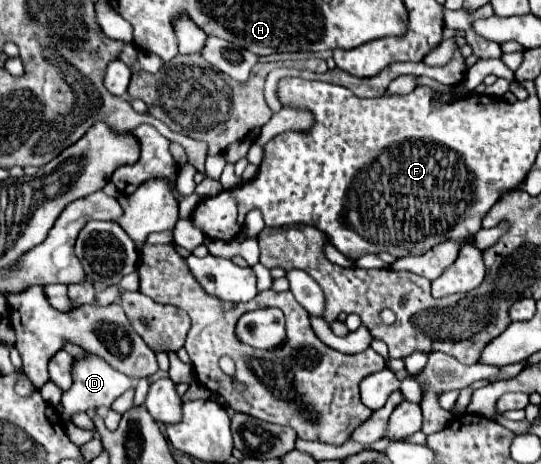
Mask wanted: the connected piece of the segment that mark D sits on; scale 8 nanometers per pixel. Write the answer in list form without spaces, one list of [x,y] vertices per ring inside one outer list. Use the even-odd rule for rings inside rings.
[[[100,357],[78,359],[74,367],[74,383],[62,395],[64,415],[70,419],[70,413],[90,411],[90,409],[110,409],[112,401],[120,397],[126,389],[132,387],[132,379],[124,373],[112,369]]]

